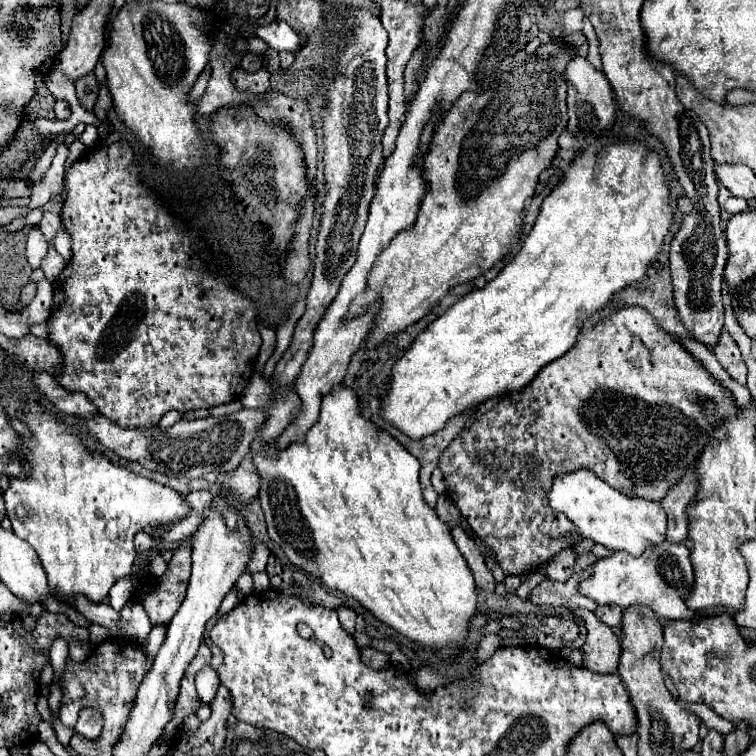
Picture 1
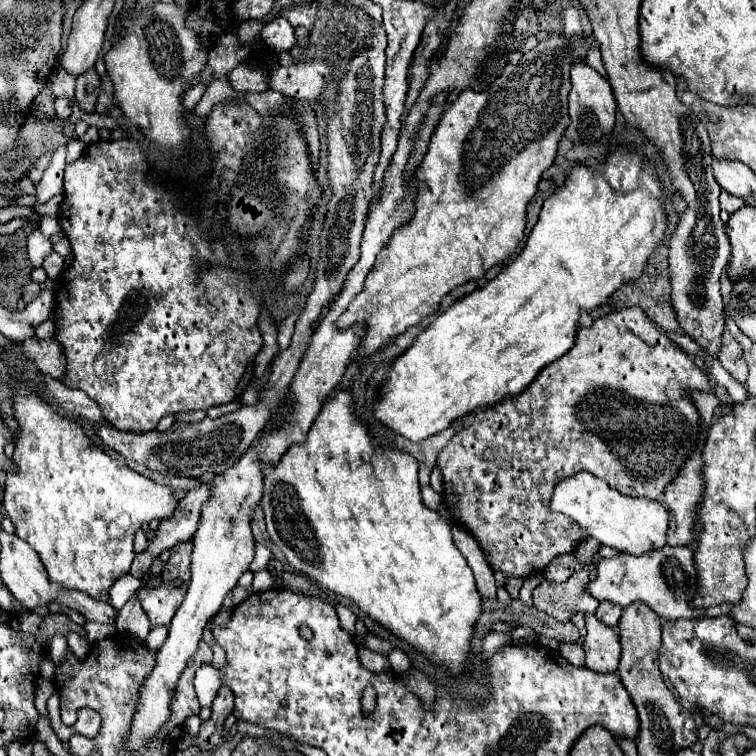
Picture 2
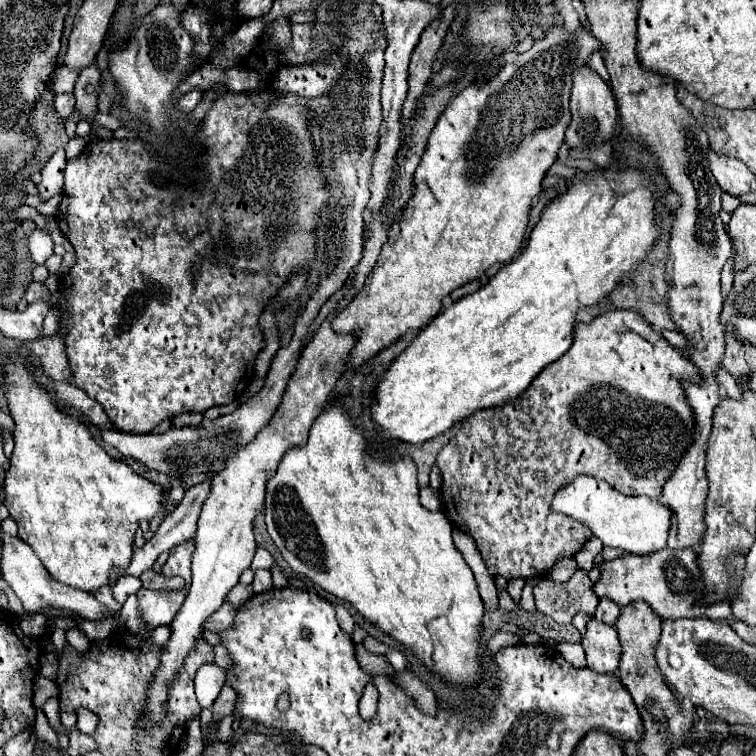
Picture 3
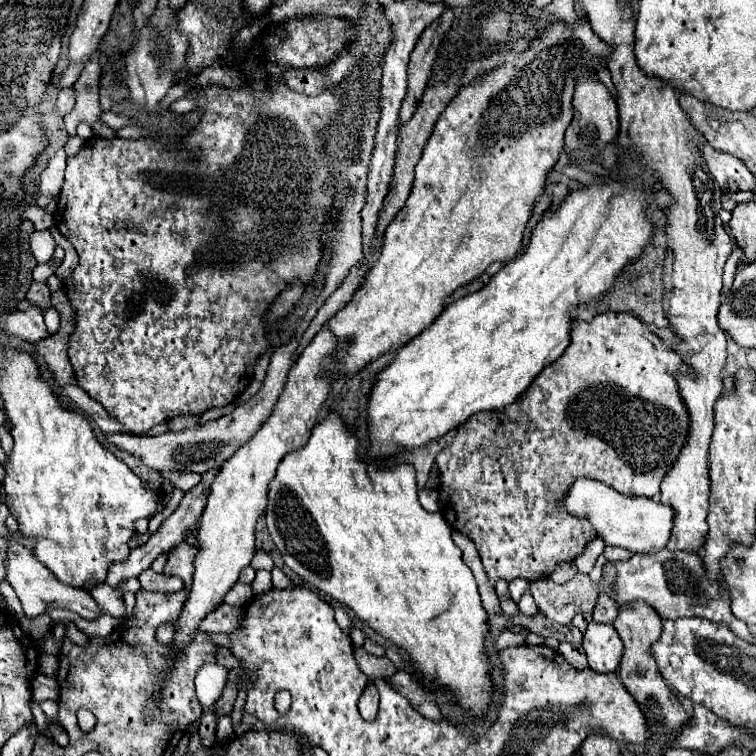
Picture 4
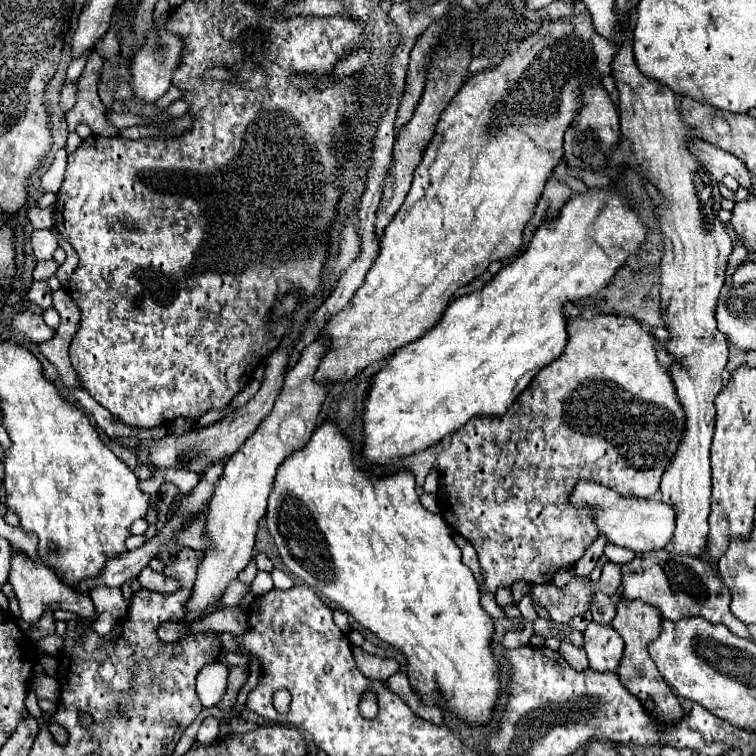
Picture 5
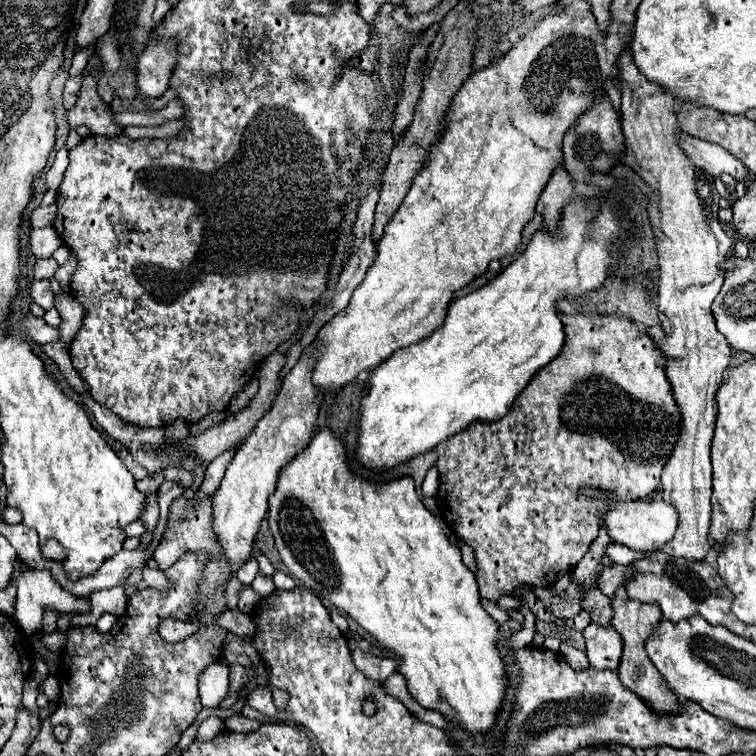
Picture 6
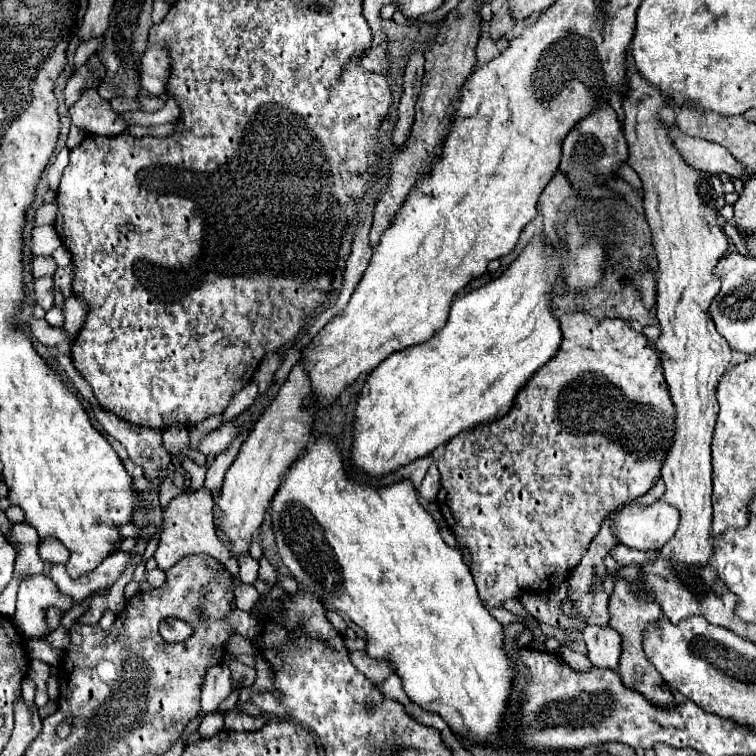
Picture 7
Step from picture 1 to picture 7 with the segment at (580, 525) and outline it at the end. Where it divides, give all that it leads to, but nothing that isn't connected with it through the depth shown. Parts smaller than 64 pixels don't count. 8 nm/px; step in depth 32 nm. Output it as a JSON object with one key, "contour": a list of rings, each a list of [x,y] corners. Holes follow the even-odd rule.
{"contour":[[[658,500],[656,504],[650,504],[650,506],[624,504],[608,514],[608,522],[612,522],[612,532],[614,532],[616,540],[628,548],[636,548],[636,550],[644,550],[644,552],[648,552],[648,550],[658,552],[674,536],[674,532],[678,528],[678,520],[680,520],[678,510],[664,500]]]}

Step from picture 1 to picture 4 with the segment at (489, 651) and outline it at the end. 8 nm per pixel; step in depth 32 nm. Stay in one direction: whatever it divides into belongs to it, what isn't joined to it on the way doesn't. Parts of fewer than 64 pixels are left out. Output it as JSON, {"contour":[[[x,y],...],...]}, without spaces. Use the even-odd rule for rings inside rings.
{"contour":[[[504,630],[504,632],[496,638],[496,650],[504,650],[504,648],[508,648],[508,646],[522,646],[526,634],[528,634],[528,630],[518,632],[518,634]]]}

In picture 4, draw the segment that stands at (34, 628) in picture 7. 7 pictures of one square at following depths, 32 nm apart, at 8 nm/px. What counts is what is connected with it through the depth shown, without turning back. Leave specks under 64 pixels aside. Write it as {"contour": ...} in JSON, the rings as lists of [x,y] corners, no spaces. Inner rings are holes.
{"contour":[[[6,538],[8,540],[8,548],[6,548],[6,562],[4,562],[4,568],[6,568],[6,580],[10,582],[10,586],[14,588],[16,596],[20,598],[22,602],[22,608],[24,608],[24,614],[28,618],[34,618],[38,614],[42,614],[48,608],[68,608],[68,610],[74,610],[76,614],[80,614],[82,618],[86,620],[96,620],[102,616],[102,608],[96,604],[96,600],[82,588],[70,588],[66,584],[60,584],[52,572],[48,572],[48,568],[44,568],[44,564],[40,564],[40,560],[36,560],[36,554],[22,546],[20,542],[12,540],[12,538]]]}

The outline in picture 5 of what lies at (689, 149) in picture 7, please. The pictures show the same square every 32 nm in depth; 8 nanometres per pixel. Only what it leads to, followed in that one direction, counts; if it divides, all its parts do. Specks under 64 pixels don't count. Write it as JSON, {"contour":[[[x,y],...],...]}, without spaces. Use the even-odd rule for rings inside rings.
{"contour":[[[692,142],[690,144],[690,150],[692,154],[702,162],[702,166],[706,166],[706,170],[718,180],[722,182],[724,176],[732,176],[738,180],[740,186],[744,186],[746,190],[752,190],[754,188],[754,182],[752,182],[752,174],[748,172],[748,168],[744,166],[742,160],[738,160],[736,156],[708,144],[708,142]]]}

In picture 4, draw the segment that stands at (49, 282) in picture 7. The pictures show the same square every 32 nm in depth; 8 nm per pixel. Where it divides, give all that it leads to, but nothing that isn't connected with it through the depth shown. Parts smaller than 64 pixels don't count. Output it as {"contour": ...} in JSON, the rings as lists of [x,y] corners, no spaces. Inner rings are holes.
{"contour":[[[34,282],[30,284],[28,292],[26,292],[26,300],[30,304],[42,304],[42,306],[50,306],[50,290],[46,286],[46,282]]]}

